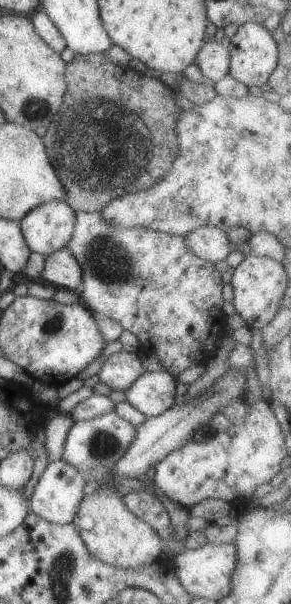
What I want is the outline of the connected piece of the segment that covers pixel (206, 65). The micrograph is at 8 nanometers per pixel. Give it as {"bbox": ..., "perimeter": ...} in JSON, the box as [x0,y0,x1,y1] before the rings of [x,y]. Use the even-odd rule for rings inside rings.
{"bbox":[195,40,229,82],"perimeter":[[[215,40],[203,44],[196,54],[195,61],[200,73],[214,82],[229,73],[228,48]]]}

